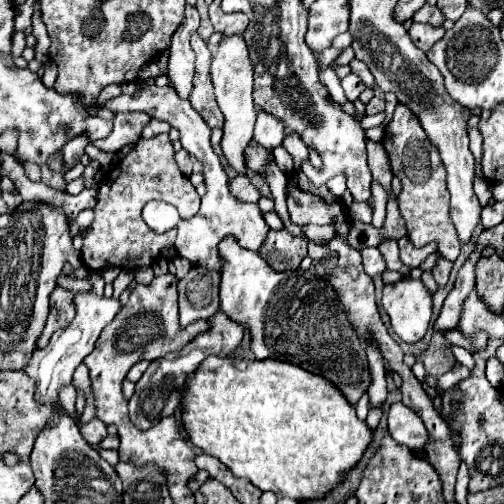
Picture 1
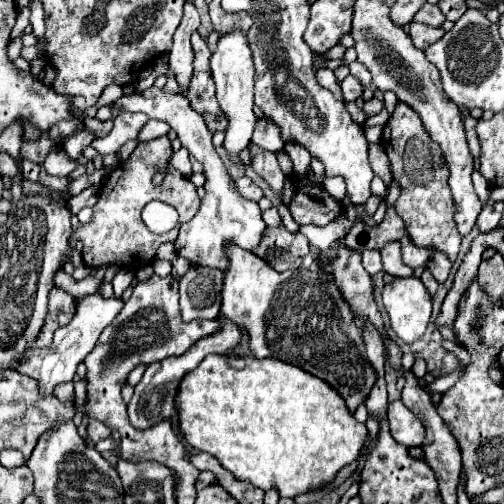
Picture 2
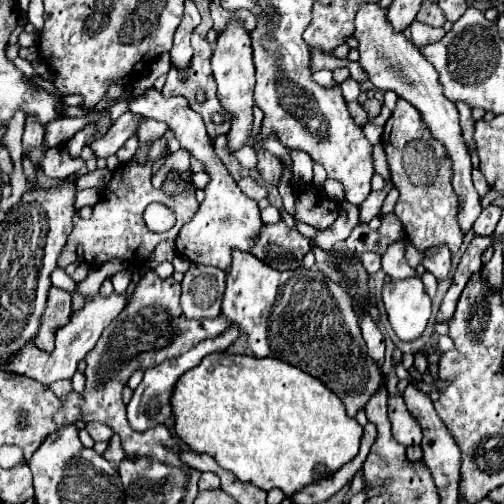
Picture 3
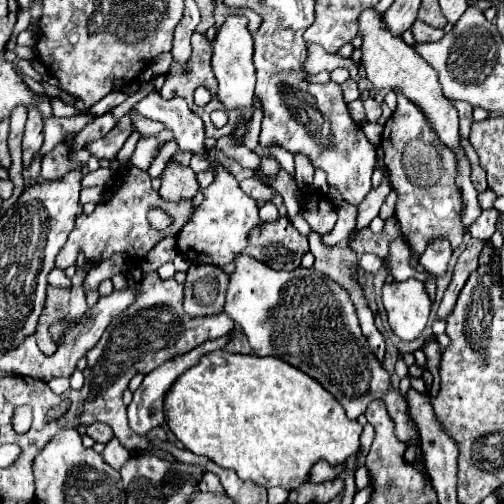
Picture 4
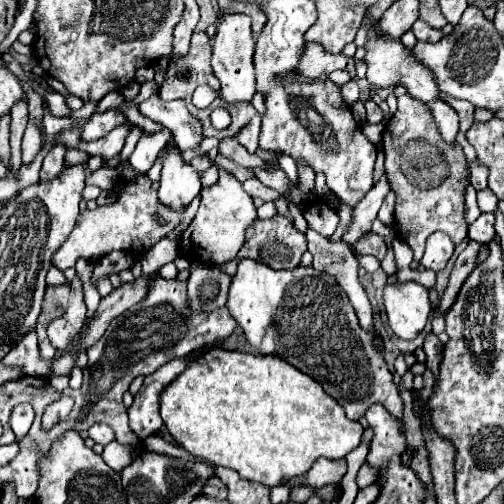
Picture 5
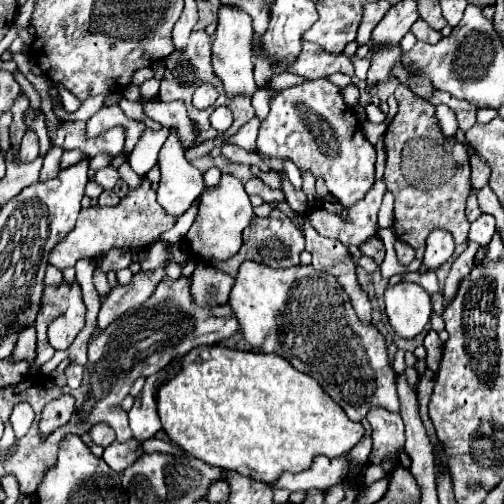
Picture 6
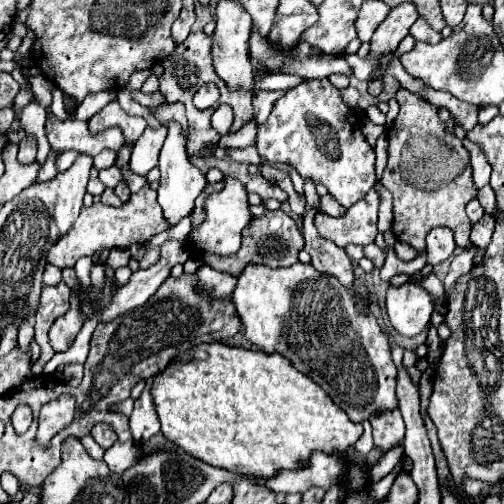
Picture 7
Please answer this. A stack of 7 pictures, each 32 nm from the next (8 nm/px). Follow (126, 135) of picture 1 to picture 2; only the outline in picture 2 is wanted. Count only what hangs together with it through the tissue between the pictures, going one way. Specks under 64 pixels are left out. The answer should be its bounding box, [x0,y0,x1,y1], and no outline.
[92,112,148,154]

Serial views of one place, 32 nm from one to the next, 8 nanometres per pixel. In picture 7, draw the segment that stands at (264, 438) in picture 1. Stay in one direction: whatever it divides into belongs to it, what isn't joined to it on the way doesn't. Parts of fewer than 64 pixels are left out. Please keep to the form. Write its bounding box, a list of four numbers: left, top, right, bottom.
[152,342,362,480]

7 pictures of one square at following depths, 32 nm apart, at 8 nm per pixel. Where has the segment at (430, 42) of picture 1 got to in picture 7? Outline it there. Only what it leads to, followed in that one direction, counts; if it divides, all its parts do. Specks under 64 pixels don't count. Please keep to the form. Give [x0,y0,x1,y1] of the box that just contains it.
[410,18,442,44]

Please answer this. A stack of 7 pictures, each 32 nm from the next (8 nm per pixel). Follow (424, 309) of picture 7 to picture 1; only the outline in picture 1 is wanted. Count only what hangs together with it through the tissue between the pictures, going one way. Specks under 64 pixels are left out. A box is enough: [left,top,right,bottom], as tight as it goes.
[382,278,432,344]

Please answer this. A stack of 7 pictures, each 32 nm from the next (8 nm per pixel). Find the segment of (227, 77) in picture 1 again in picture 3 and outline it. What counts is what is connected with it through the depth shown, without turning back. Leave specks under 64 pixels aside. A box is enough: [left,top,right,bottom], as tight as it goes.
[212,22,254,152]

